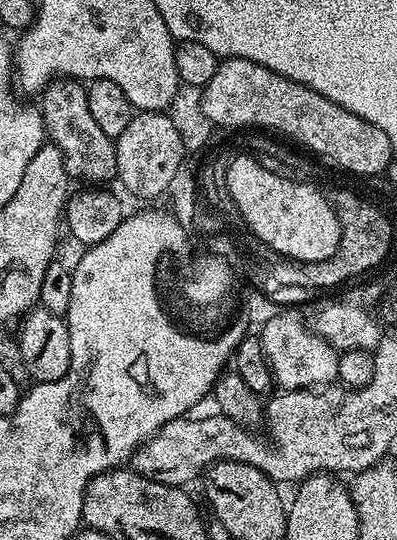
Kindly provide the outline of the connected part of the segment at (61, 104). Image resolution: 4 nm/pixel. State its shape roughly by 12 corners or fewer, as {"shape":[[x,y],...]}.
{"shape":[[58,79],[41,94],[49,142],[71,180],[113,182],[115,140],[87,88]]}

